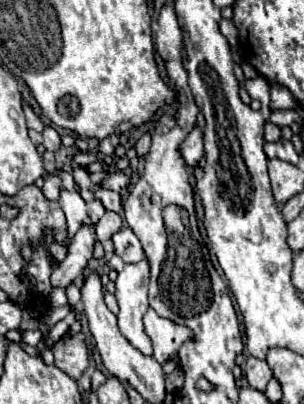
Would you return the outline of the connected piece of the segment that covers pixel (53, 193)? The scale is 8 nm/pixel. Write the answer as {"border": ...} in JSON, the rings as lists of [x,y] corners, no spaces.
{"border":[[[47,176],[45,182],[43,182],[43,194],[47,200],[57,200],[59,198],[59,188],[61,188],[61,182],[57,176]]]}

